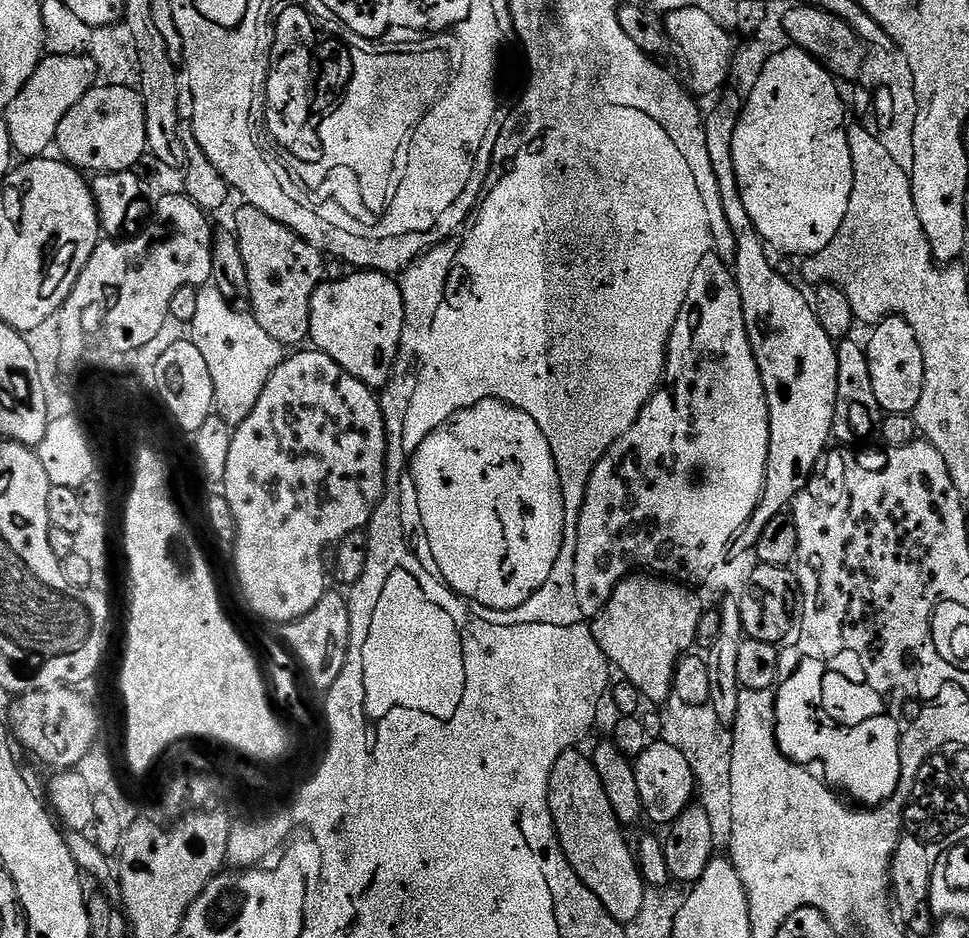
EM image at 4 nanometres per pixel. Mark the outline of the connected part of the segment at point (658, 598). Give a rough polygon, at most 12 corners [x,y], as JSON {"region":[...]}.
{"region":[[629,574],[590,627],[645,701],[673,695],[706,611],[689,585]]}

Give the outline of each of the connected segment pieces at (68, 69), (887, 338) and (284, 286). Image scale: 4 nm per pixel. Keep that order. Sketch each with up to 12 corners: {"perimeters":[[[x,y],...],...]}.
{"perimeters":[[[45,55],[10,102],[15,155],[40,158],[97,83],[91,55]],[[901,316],[866,351],[881,413],[915,413],[924,385],[919,338]],[[251,206],[211,283],[274,342],[305,343],[325,253]]]}

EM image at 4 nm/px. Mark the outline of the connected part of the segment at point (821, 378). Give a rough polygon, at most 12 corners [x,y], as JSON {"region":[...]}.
{"region":[[744,100],[704,126],[770,410],[764,496],[738,537],[808,485],[833,439],[837,345],[772,269],[738,190]]}

